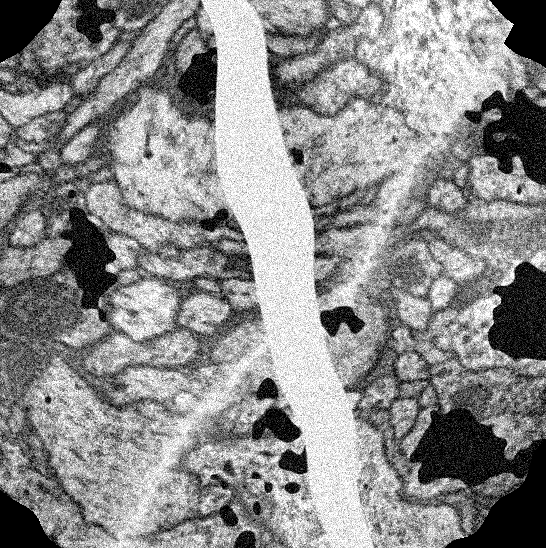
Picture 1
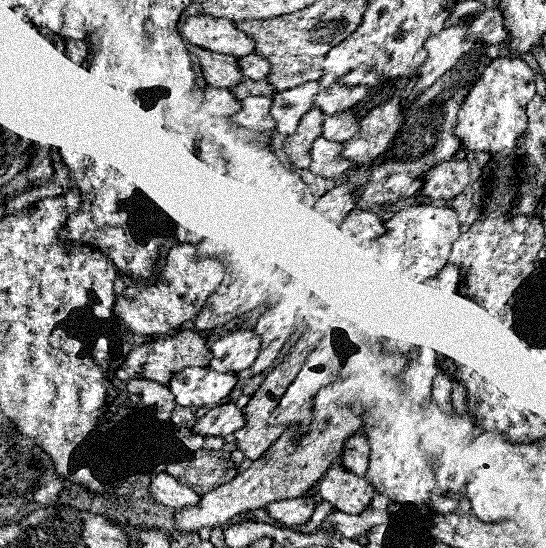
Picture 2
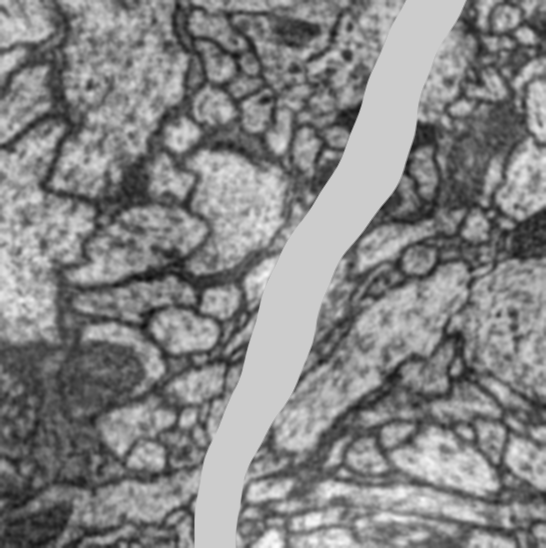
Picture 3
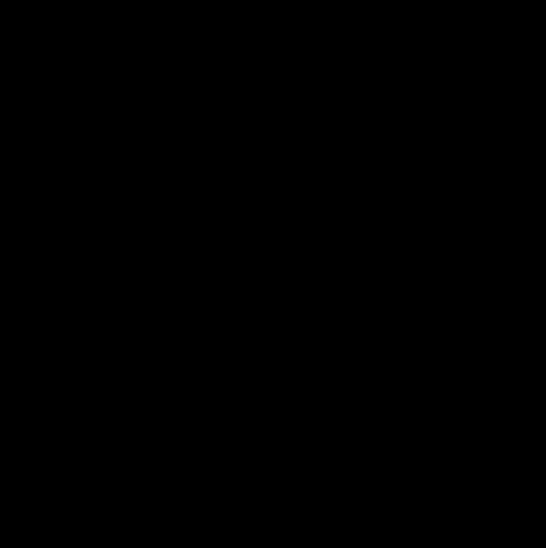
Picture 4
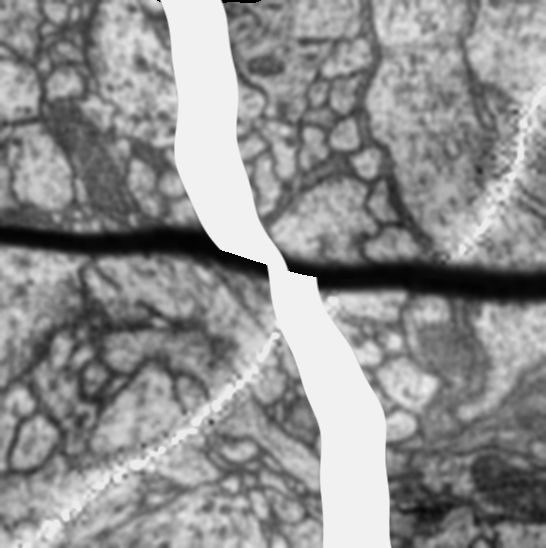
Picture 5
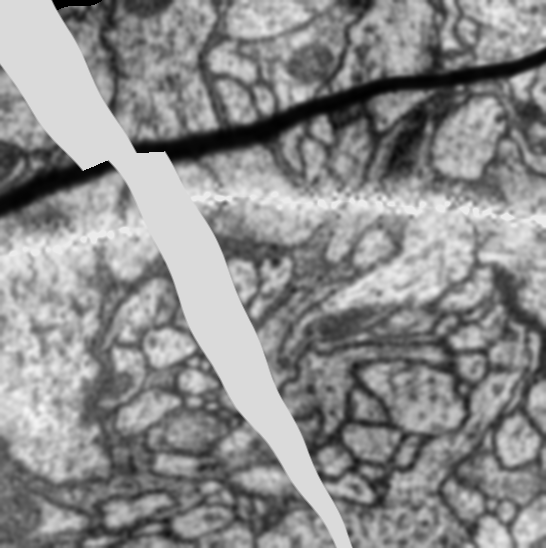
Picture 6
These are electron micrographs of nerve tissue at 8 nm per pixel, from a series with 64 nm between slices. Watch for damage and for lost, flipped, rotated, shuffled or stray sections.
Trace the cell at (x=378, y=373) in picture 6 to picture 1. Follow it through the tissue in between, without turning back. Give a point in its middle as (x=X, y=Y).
(x=294, y=4)

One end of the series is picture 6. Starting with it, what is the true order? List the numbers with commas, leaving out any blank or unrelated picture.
6, 2, 5, 3, 1

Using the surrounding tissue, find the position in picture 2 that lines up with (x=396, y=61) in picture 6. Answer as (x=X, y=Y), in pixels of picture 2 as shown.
(x=414, y=4)

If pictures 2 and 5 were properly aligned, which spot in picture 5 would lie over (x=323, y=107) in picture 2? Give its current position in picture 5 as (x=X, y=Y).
(x=260, y=149)

